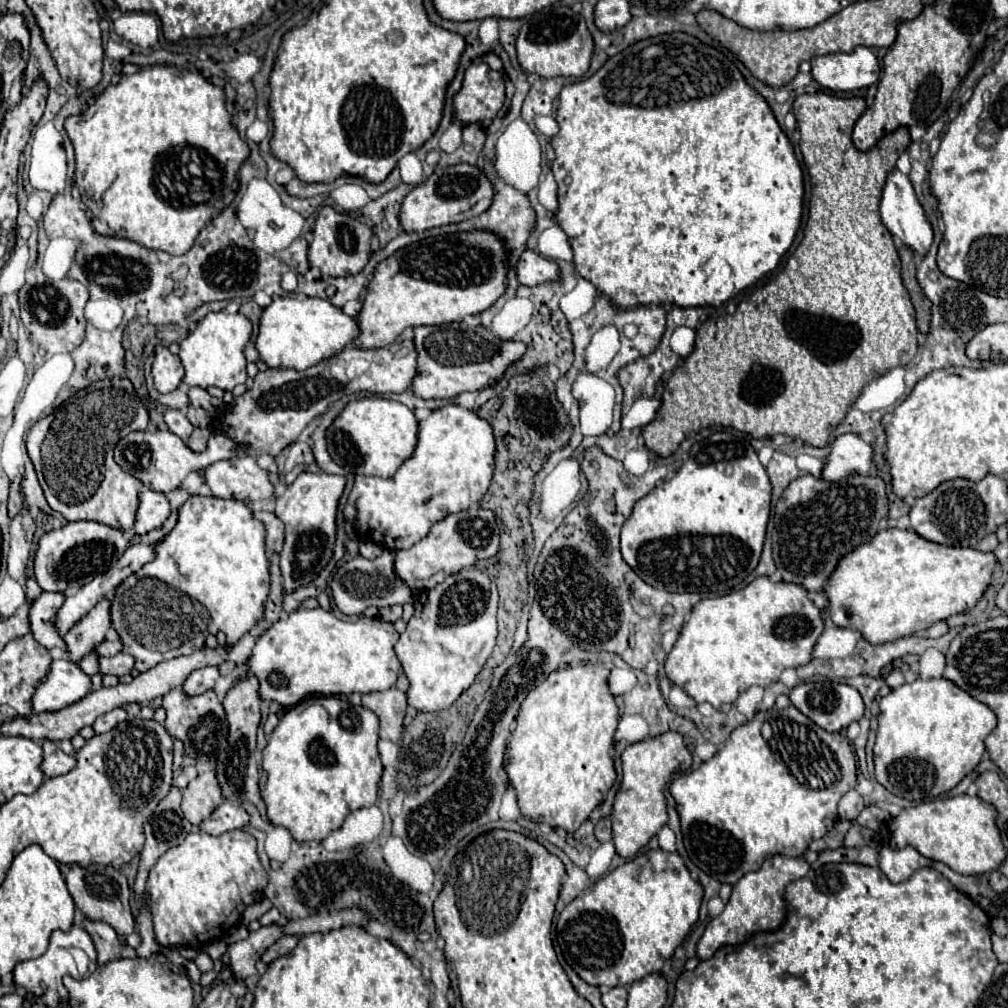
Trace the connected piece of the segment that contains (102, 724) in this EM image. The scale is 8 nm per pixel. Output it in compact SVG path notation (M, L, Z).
M114 709L114 711L106 713L106 715L100 715L100 717L94 721L92 727L94 727L96 733L106 733L106 731L114 729L118 723L126 721L126 717L128 717L128 713L126 713L124 709Z

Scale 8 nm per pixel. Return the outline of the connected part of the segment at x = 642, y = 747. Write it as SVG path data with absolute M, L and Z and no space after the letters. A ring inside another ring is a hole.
M676 731L634 743L622 753L622 787L616 795L612 811L612 831L618 855L624 859L634 857L668 823L664 797L666 783L676 771L682 769L682 765L688 767L690 763L692 755L686 747L686 741Z

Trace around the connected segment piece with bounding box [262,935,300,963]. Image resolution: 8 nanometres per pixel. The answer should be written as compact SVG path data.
M284 935L284 937L278 939L272 947L266 949L266 953L262 955L262 961L264 961L264 963L272 963L274 959L288 955L288 953L298 945L298 941L300 941L300 937L296 937L296 935Z

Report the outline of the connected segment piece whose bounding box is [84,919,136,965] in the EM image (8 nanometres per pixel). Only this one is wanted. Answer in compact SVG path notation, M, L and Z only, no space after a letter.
M84 919L84 929L90 933L96 951L98 951L98 965L106 965L118 957L128 957L134 959L136 951L128 945L122 943L122 939L118 937L118 933L102 921L88 921Z

